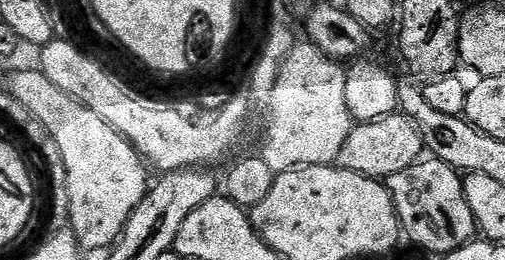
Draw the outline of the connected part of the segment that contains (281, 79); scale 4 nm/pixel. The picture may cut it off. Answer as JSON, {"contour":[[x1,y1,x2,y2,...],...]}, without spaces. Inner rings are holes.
{"contour":[[297,42,280,64,278,81,271,95,267,96,266,103,268,132,264,135,262,158,272,171,294,171,297,167,322,167,337,162,340,149,354,126,350,109,346,109,346,71,337,60,319,51,312,43]]}

